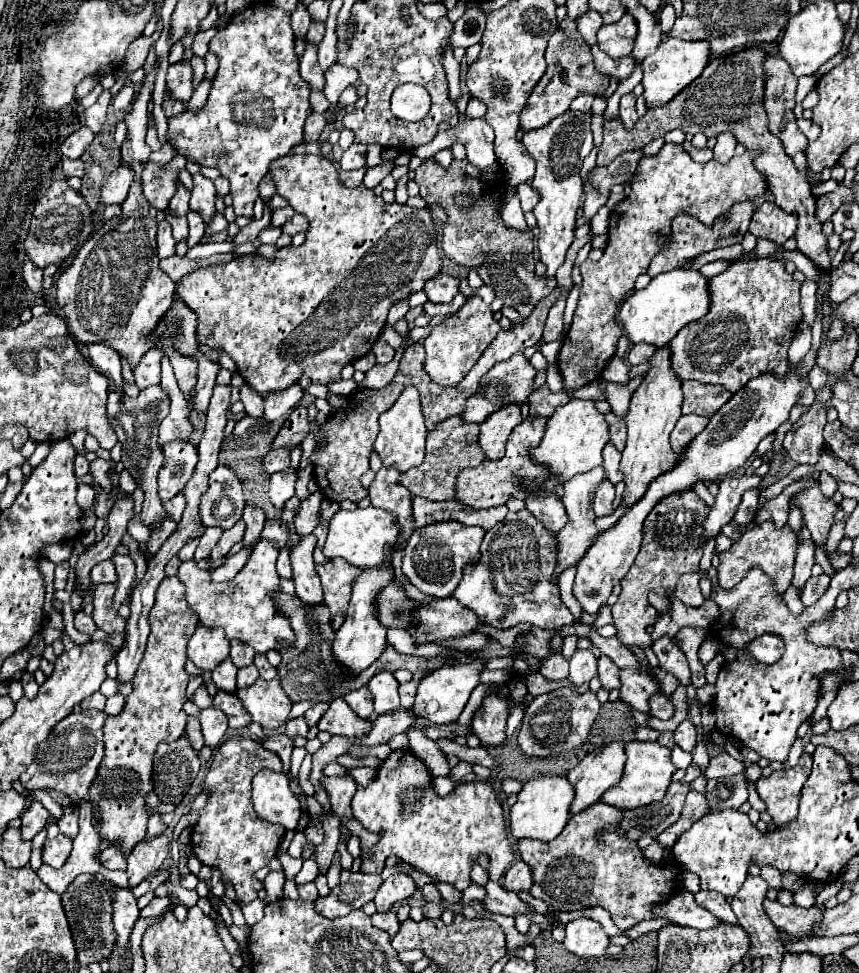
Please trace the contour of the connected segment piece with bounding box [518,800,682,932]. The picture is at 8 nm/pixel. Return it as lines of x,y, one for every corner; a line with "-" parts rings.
598,800
574,814
566,824
566,830
552,842
522,838
522,842
518,842
518,854
534,874
530,894
544,900
548,908
556,912
602,906
610,912
614,924
622,932
642,920
652,920
652,908
668,902
682,890
682,868
674,858
660,864
650,862
638,844
620,830
620,820
620,808

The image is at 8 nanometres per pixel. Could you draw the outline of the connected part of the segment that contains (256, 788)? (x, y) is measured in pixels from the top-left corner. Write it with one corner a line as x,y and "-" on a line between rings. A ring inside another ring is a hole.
260,770
252,780
252,802
260,818
280,824
286,830
296,830
302,810
284,774

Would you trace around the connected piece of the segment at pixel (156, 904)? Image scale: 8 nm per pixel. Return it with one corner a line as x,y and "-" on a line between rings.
154,896
154,900
140,912
140,916
142,918
148,918
148,916
158,916
158,914
162,914
168,906
172,904
172,898
170,896
164,896
164,898
158,898
158,896

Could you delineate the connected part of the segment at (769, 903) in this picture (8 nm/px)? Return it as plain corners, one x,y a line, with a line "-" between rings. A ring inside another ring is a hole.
766,900
764,910
778,930
784,930
796,938
810,936
814,932
814,924
818,924
824,914
822,908
800,908
794,904
782,906
776,900

